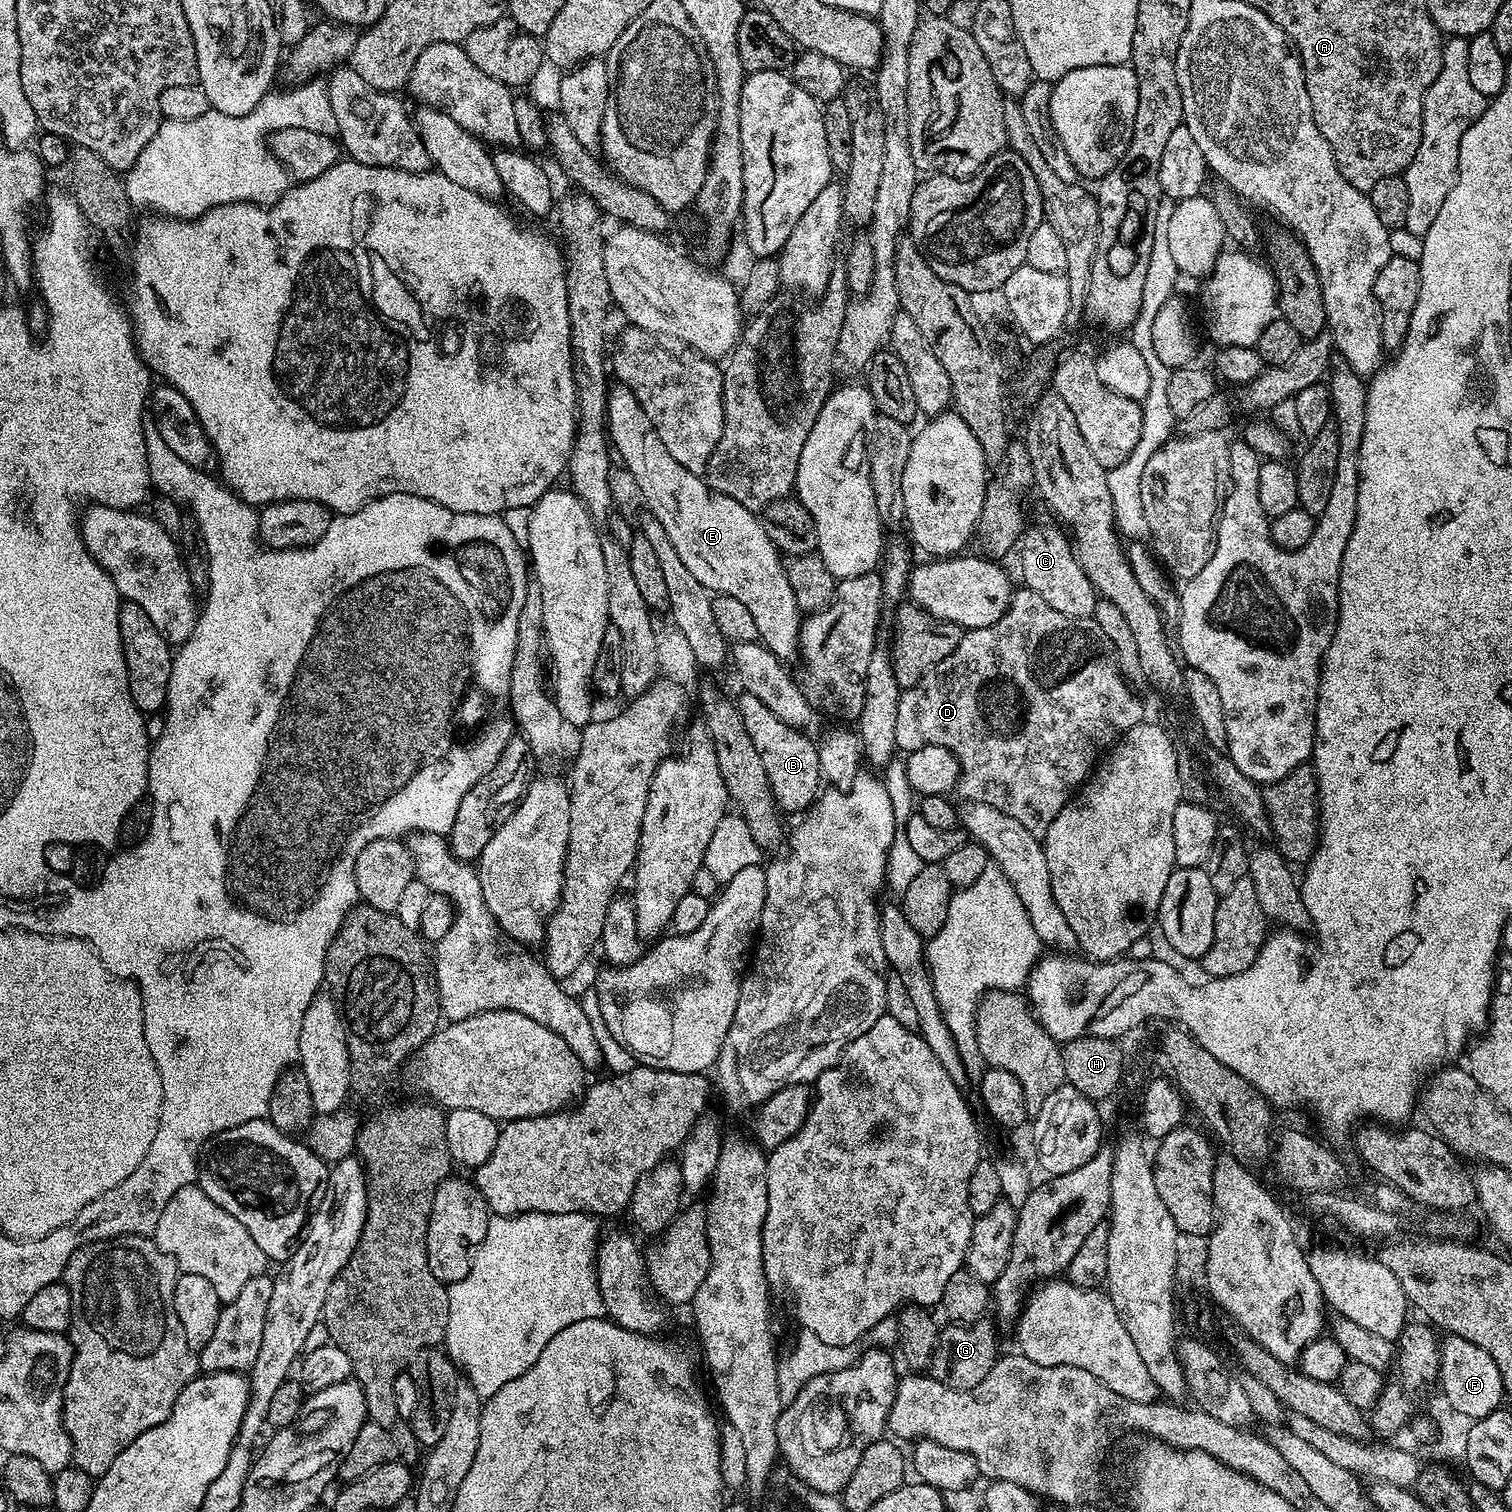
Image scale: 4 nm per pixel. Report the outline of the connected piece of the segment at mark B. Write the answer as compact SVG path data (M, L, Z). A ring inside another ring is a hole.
M747 694L741 697L738 707L742 714L742 722L746 722L746 730L754 746L764 754L764 765L777 805L785 813L803 813L816 803L822 791L817 741L811 740L808 737L811 735L805 734L801 729L791 728L786 722L782 722L782 718L778 718L778 714L773 714L760 699Z

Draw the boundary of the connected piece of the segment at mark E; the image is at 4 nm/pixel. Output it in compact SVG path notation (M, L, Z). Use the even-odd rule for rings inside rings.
M619 382L613 383L608 389L607 438L615 455L620 455L621 462L628 467L641 498L648 503L645 504L647 511L652 512L658 522L662 522L666 534L670 534L670 542L674 542L674 550L678 550L678 558L686 562L690 574L694 574L694 578L698 578L698 582L702 582L709 593L738 598L738 602L742 602L742 606L746 606L746 610L750 610L754 617L760 635L759 643L769 648L778 659L795 661L800 651L802 613L784 573L784 560L768 536L765 521L757 513L742 506L742 502L713 492L703 475L682 466L682 462L676 462L670 450L662 446L662 438L658 438L638 398L634 398L632 391Z

